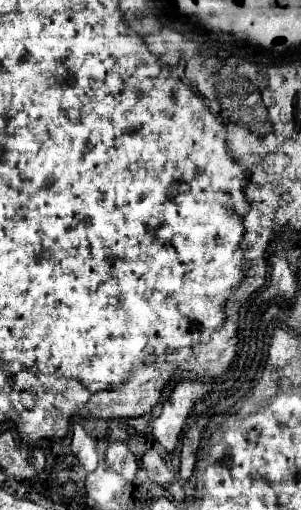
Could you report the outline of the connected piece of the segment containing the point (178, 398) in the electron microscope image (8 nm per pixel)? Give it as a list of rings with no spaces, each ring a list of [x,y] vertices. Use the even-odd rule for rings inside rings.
[[[178,379],[170,401],[162,405],[162,413],[152,421],[152,435],[166,449],[172,451],[178,443],[182,427],[186,425],[186,417],[190,415],[194,403],[208,393],[208,383]]]

